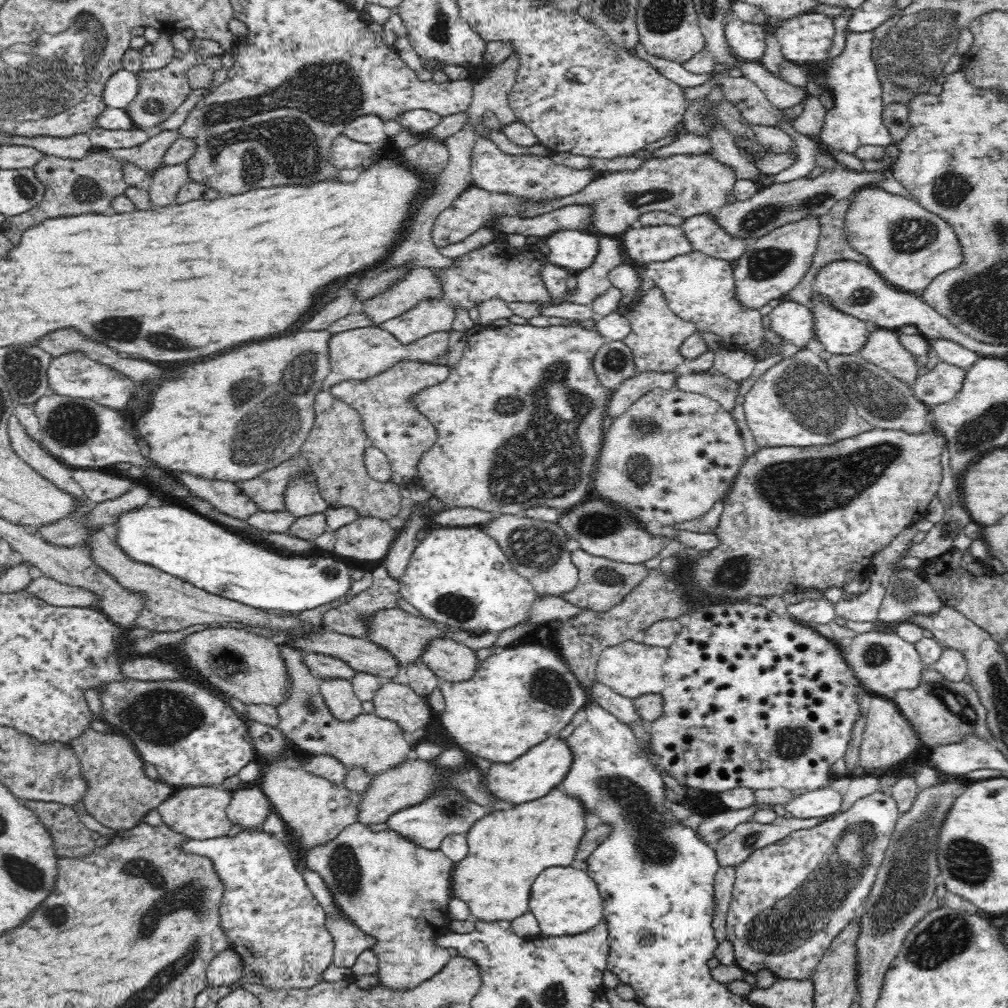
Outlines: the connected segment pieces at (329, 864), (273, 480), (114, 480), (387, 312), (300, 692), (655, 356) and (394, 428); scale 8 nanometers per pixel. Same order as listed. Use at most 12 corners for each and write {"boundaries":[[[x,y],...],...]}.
{"boundaries":[[[356,822],[307,852],[376,940],[380,987],[416,988],[454,947],[455,862]],[[300,452],[234,485],[258,510],[286,511],[292,481],[314,475]],[[72,467],[92,503],[112,500],[137,483],[103,473]],[[430,267],[410,269],[363,301],[360,314],[379,327],[440,296]],[[281,645],[291,695],[276,728],[373,777],[408,762],[400,725],[332,717],[304,651]],[[651,286],[622,313],[622,342],[642,373],[678,375],[696,325]],[[406,360],[328,390],[360,414],[398,486],[436,428],[408,398],[448,366]]]}

